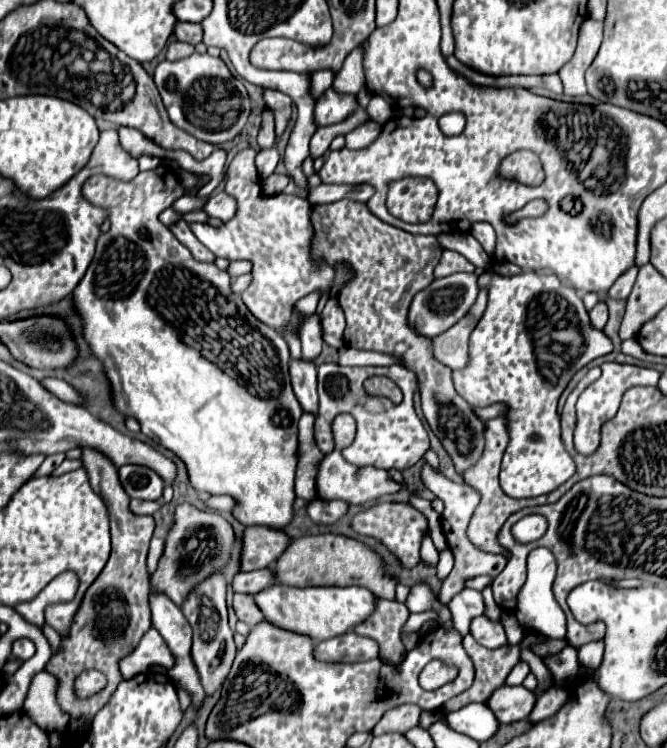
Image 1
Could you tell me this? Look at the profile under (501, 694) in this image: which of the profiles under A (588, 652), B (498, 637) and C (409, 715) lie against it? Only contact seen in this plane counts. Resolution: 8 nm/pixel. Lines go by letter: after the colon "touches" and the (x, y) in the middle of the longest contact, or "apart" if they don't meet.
A: apart
B: apart
C: apart

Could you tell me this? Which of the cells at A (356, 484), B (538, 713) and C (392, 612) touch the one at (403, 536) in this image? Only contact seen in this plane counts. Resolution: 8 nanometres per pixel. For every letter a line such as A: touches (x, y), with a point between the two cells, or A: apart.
A: touches (373, 501)
B: apart
C: apart

